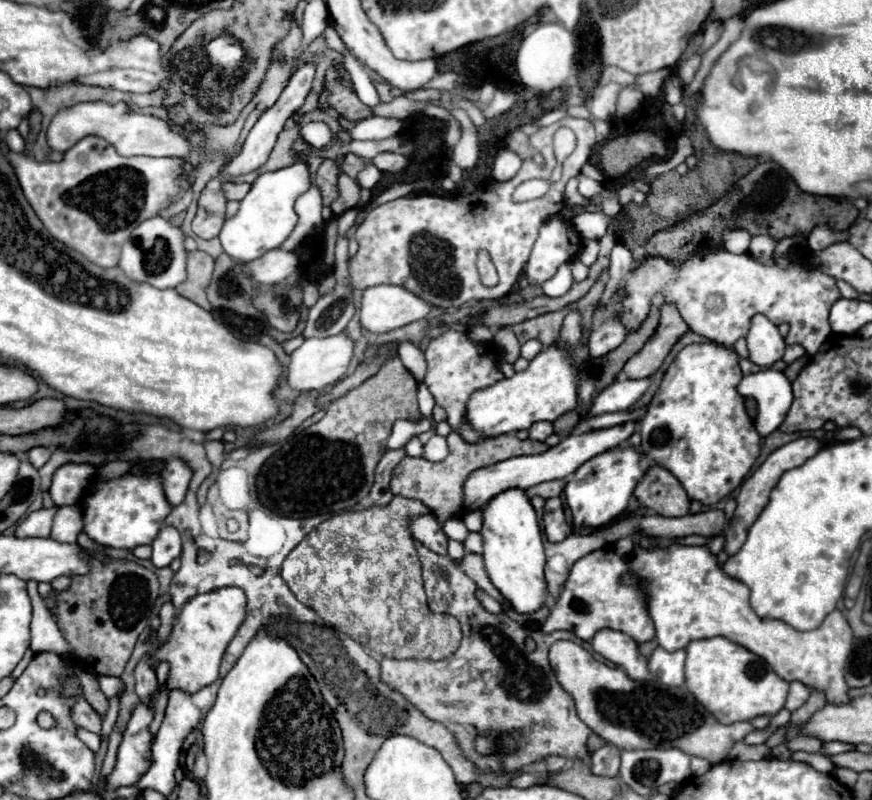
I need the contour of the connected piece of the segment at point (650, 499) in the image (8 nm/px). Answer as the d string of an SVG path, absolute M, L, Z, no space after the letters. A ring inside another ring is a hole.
M653 464L637 484L635 498L661 516L685 516L691 506L691 500L679 480L657 464Z

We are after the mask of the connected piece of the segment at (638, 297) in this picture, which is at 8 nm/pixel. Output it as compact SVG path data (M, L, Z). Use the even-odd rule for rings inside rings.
M711 248L703 256L693 254L691 258L687 258L687 262L681 262L681 264L673 264L663 258L647 258L641 262L639 268L631 270L627 276L627 300L623 302L625 312L621 318L629 332L635 330L635 326L639 326L639 322L643 322L643 318L647 318L651 298L655 294L661 294L665 302L675 302L679 306L679 312L691 332L695 332L711 342L731 346L739 338L747 336L751 318L755 314L765 314L777 326L787 322L791 326L789 344L801 344L807 350L807 354L813 356L819 350L819 346L827 340L827 336L831 334L829 310L835 304L835 300L841 298L841 294L839 294L835 280L827 278L827 274L819 274L819 270L815 270L807 260L809 260L809 250L803 250L803 248L801 248L801 252L795 250L783 258L775 258L773 266L757 264L749 254L739 256L739 254L731 254L727 250L719 250L719 248Z

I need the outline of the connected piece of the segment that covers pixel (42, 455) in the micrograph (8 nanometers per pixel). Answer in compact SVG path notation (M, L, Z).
M35 448L35 450L29 450L27 456L29 456L29 462L31 462L35 468L41 468L41 466L49 460L51 452L53 452L53 450L47 450L47 448Z

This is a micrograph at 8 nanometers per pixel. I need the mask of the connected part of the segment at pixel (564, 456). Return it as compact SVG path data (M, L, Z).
M625 422L607 430L593 430L593 432L583 432L577 436L567 436L563 438L557 446L549 448L543 454L535 454L535 456L515 456L485 468L479 468L475 472L471 472L465 482L463 482L463 508L465 510L479 510L487 500L491 500L495 494L507 490L507 488L531 488L535 484L547 482L547 480L565 480L567 476L571 476L583 462L591 460L593 456L607 452L615 446L619 446L621 442L625 442L637 428L637 422Z

